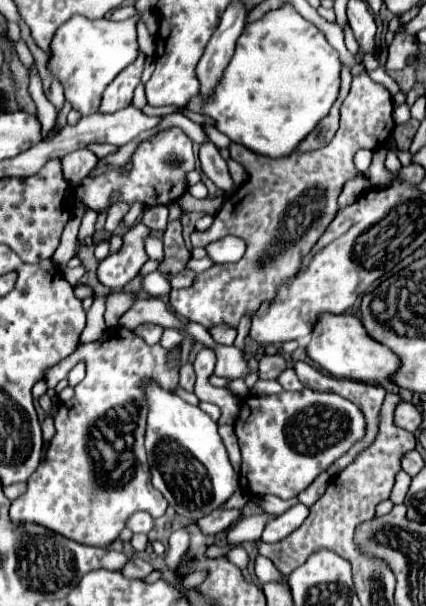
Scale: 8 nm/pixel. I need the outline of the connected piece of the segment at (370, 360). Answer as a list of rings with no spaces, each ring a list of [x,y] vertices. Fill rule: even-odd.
[[[321,315],[313,329],[311,343],[307,345],[307,355],[333,377],[345,377],[375,385],[389,383],[393,379],[393,373],[399,369],[399,357],[387,345],[373,341],[373,337],[365,333],[361,319],[355,315]]]

